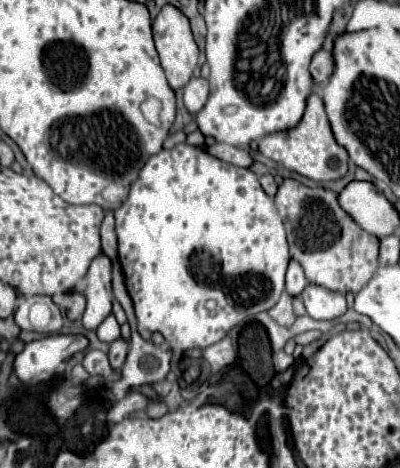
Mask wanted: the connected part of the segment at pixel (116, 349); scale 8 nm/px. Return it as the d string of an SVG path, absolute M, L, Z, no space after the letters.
M120 338L116 342L110 344L110 350L108 350L108 356L110 356L110 366L112 370L120 370L124 360L126 360L126 354L128 354L128 344Z

